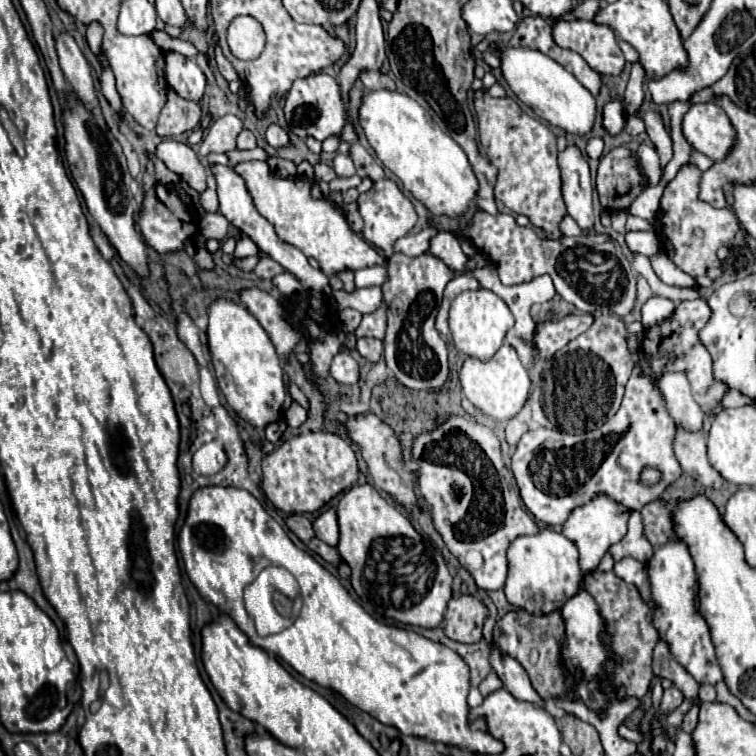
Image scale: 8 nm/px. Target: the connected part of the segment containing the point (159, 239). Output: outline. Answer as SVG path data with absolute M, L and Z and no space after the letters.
M157 183L157 189L149 189L145 193L143 199L143 213L137 219L139 231L143 235L143 239L157 251L157 253L169 253L169 251L177 251L183 249L183 241L187 241L189 237L195 235L197 231L197 221L191 213L189 217L189 209L185 207L185 203L181 203L181 199L177 197L175 191L171 191L169 187L165 187L163 183Z

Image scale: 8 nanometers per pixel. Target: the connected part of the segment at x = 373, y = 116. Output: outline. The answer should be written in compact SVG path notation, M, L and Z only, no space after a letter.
M367 91L359 109L359 125L369 145L387 169L391 169L411 195L435 217L461 217L475 199L479 183L465 151L445 135L431 115L409 95L391 91Z

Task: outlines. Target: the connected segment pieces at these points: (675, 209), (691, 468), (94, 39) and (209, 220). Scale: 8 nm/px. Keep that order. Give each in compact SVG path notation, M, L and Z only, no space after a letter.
M693 163L683 165L675 179L665 185L661 197L661 211L657 215L657 225L665 241L671 245L669 259L691 277L705 275L709 267L723 267L723 261L717 257L719 247L745 247L745 231L741 229L735 213L731 209L715 209L709 203L699 199L701 169Z
M677 429L675 455L687 475L707 485L721 485L721 475L709 467L705 437L701 433L687 433Z
M97 21L89 23L87 25L87 41L89 41L89 47L95 55L99 55L99 51L101 51L101 39L103 39L101 23L97 23Z
M219 211L217 213L205 213L205 217L199 221L197 237L201 241L207 241L207 239L223 241L227 237L227 229L229 229L229 221Z

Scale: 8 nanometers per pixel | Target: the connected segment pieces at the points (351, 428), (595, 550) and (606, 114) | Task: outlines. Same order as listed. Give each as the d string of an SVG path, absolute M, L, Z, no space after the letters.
M367 413L367 415L353 415L349 417L343 427L347 429L349 437L353 443L357 443L357 447L361 449L361 455L369 467L369 473L373 477L373 483L377 489L387 491L399 505L403 505L409 513L413 509L417 509L417 495L415 495L415 473L407 471L403 465L403 451L401 451L401 443L395 435L395 431L383 423L375 413Z
M599 495L597 499L589 501L587 505L583 507L577 507L571 517L561 525L561 533L575 543L577 551L579 551L579 565L581 565L581 573L589 573L593 571L601 557L605 555L605 551L623 539L625 531L627 531L627 519L629 519L629 513L625 511L625 507L621 507L619 503L613 503L609 497L605 495Z
M611 99L605 109L603 109L603 125L609 133L617 135L625 127L625 115L623 115L623 105L617 99Z

